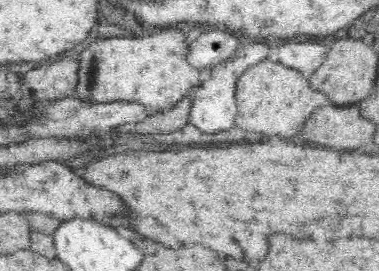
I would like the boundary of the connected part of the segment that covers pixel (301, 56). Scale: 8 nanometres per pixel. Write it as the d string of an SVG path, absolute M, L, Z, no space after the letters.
M319 39L312 42L285 42L275 50L274 57L280 63L297 69L304 75L311 75L327 56L327 47Z

